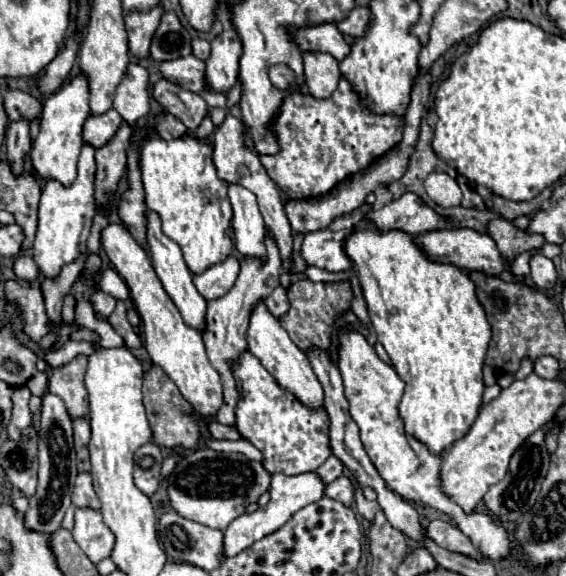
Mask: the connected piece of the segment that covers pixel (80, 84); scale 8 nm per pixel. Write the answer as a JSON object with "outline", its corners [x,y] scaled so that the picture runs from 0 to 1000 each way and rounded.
{"outline":[[[148,127],[113,141],[110,151],[78,175],[71,231],[57,248],[57,290],[71,307],[102,311],[113,321],[124,321],[134,311],[134,283],[145,255],[145,217],[155,200],[155,134]]]}

